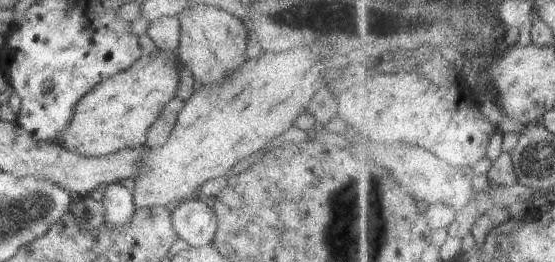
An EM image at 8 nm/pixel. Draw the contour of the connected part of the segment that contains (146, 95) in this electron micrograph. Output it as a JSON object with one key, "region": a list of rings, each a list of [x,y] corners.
{"region":[[[158,51],[152,56],[144,53],[129,69],[105,78],[87,91],[77,101],[69,127],[56,144],[85,157],[103,157],[146,145],[149,127],[157,121],[165,105],[176,97],[179,87],[176,56],[174,52]]]}

